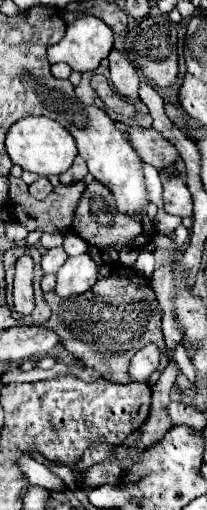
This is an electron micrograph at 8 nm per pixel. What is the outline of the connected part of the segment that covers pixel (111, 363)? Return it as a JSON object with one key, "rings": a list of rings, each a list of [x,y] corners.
{"rings":[[[103,264],[91,290],[73,298],[59,298],[55,292],[43,294],[53,314],[43,324],[59,336],[65,350],[85,366],[99,370],[105,378],[129,384],[129,362],[147,344],[165,346],[161,334],[161,310],[149,280],[121,264]]]}

